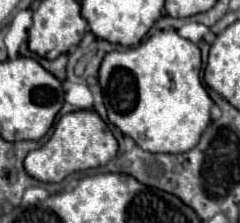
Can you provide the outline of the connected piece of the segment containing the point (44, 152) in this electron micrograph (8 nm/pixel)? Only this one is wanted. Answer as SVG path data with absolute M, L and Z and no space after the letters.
M76 110L70 114L64 114L50 136L50 140L32 152L28 152L24 160L26 172L40 180L40 182L62 182L68 174L88 168L98 168L110 162L118 152L118 142L112 136L110 128L104 124L104 120L98 116L96 110Z

